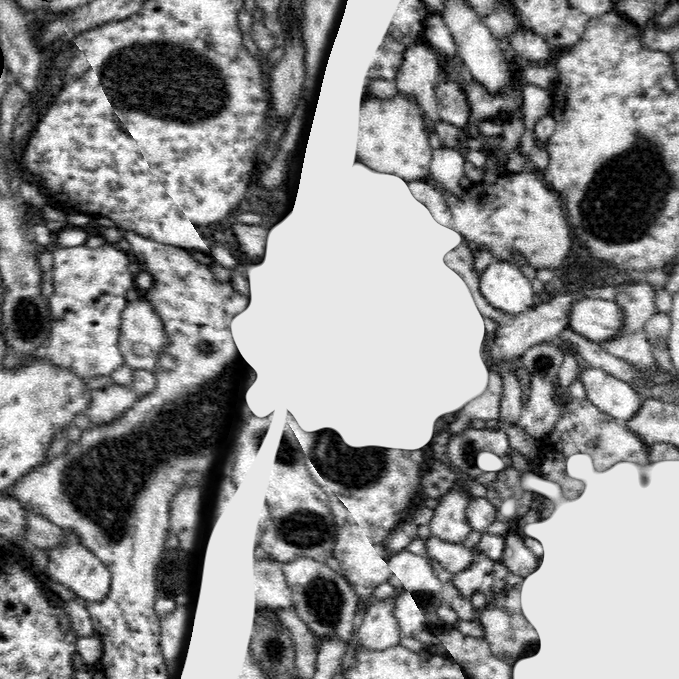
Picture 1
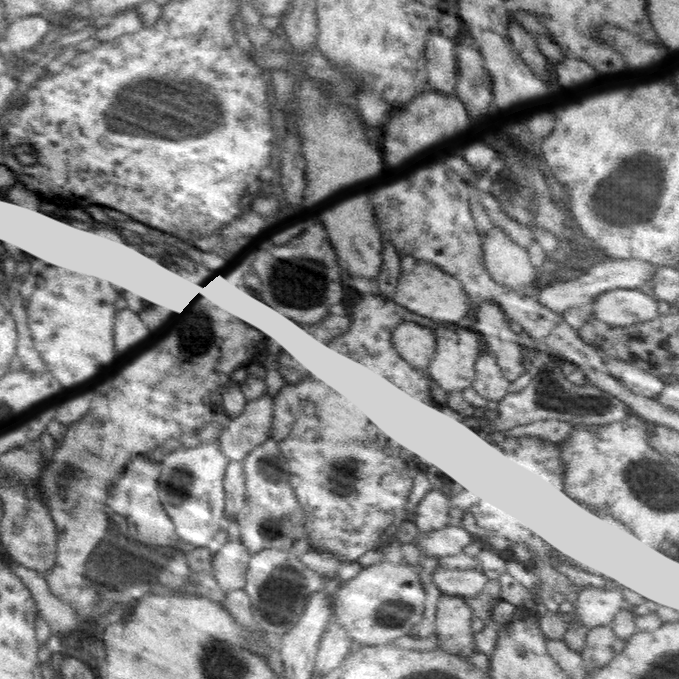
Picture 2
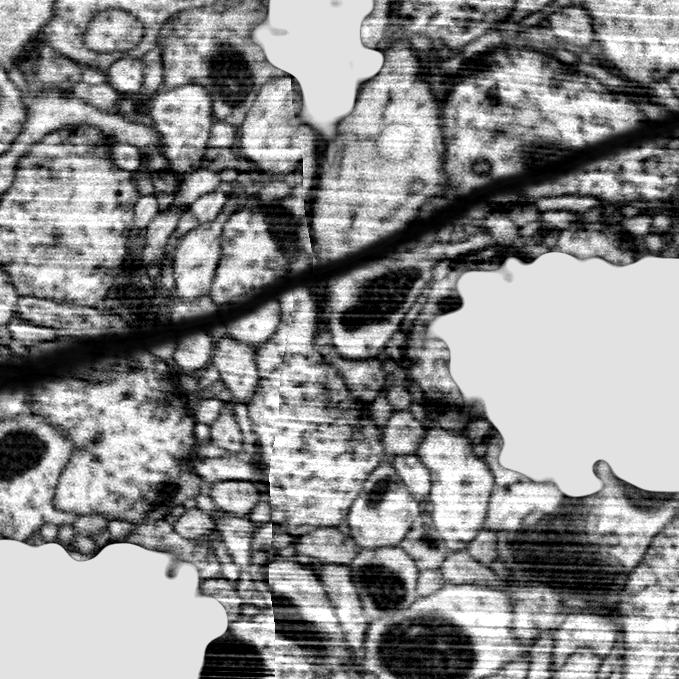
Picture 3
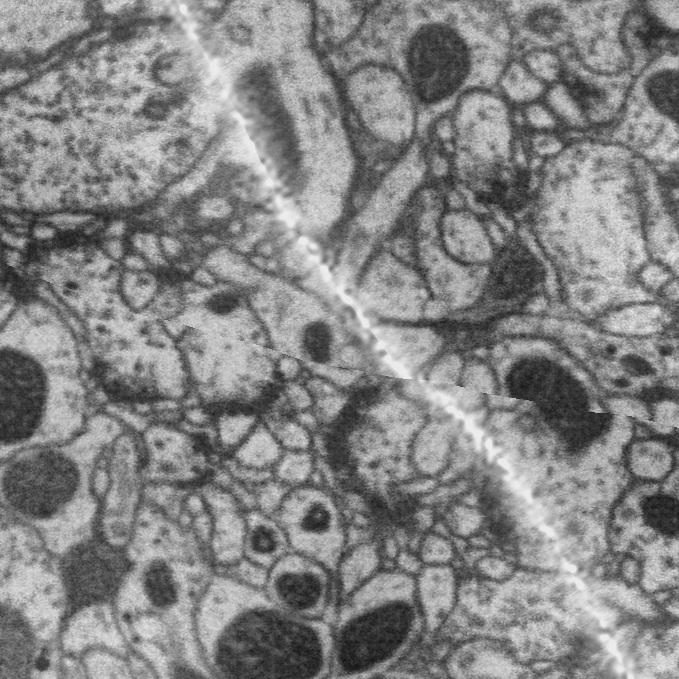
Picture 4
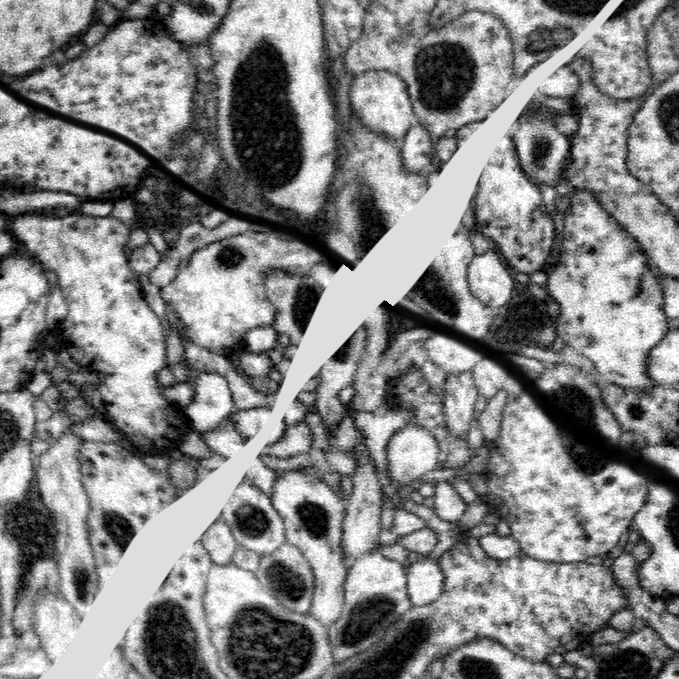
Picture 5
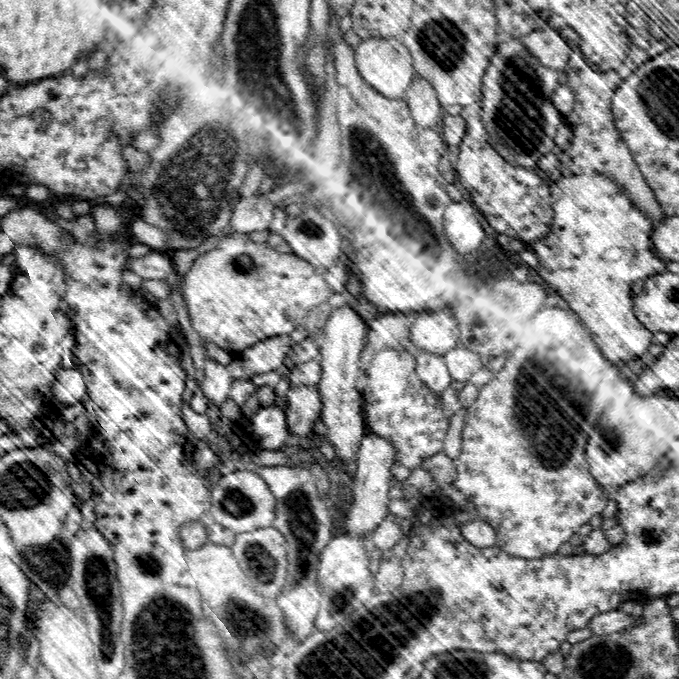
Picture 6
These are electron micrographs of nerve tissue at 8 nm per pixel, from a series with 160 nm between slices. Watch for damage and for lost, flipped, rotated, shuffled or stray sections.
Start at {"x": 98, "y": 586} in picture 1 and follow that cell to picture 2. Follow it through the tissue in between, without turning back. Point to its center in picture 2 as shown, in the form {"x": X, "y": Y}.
{"x": 29, "y": 535}

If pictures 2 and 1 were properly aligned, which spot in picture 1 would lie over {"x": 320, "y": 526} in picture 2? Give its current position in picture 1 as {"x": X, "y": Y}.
{"x": 350, "y": 532}

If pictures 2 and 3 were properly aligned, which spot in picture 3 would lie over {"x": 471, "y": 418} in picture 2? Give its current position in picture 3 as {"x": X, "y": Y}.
{"x": 205, "y": 399}

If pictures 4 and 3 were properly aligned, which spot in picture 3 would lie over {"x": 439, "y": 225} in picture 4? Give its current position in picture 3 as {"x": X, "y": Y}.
{"x": 228, "y": 238}

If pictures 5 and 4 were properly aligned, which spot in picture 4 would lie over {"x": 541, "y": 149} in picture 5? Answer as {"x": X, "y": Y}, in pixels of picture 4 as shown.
{"x": 522, "y": 121}

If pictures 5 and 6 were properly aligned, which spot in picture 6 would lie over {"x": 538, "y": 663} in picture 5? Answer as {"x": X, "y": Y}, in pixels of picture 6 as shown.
{"x": 519, "y": 654}

